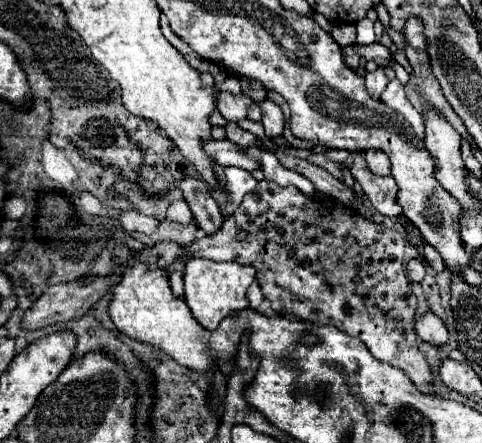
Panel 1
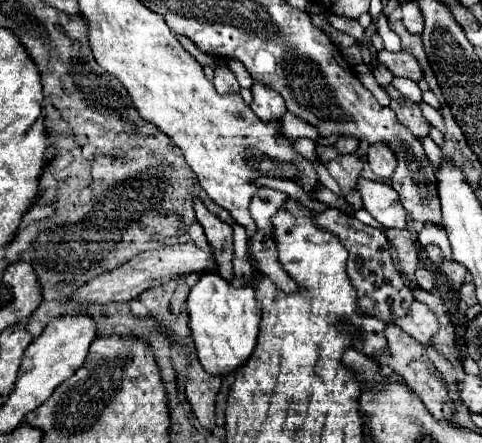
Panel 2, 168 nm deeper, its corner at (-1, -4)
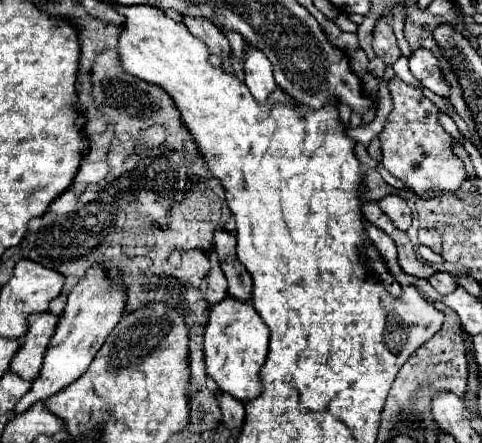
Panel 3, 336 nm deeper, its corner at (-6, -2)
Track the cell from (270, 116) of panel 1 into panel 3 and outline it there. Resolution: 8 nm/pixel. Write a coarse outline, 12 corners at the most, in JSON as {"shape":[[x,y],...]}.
{"shape":[[244,48],[244,82],[258,102],[278,88],[270,60]]}

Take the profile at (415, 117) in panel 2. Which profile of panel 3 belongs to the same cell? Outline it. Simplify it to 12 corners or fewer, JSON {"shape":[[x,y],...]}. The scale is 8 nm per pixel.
{"shape":[[400,78],[384,168],[416,194],[466,180],[438,108]]}

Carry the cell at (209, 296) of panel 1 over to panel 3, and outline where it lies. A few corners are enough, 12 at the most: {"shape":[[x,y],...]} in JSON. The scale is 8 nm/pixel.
{"shape":[[250,302],[210,306],[206,374],[248,402],[262,392],[266,324]]}

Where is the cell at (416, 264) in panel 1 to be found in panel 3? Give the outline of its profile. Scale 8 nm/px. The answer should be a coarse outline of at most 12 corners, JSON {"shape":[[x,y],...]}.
{"shape":[[438,272],[428,282],[446,296],[458,288],[448,272]]}

